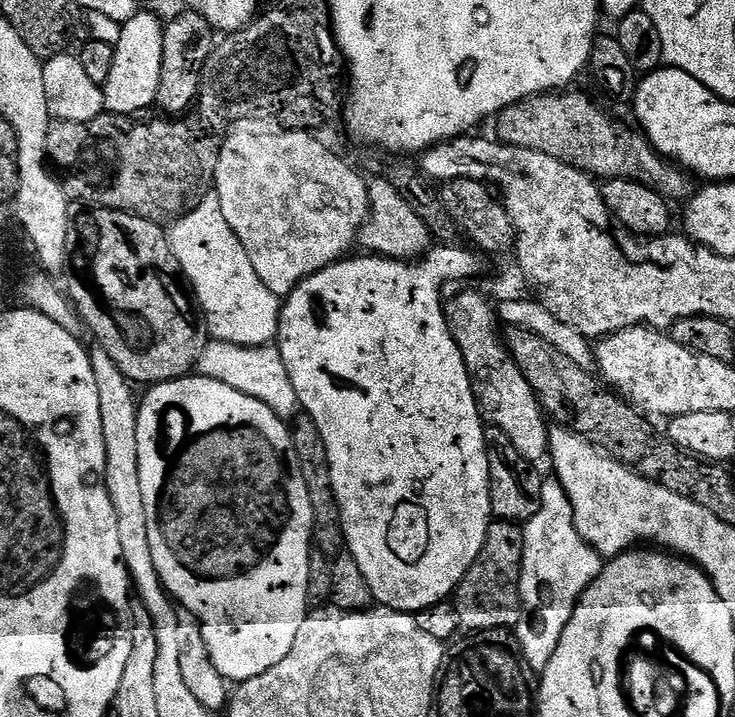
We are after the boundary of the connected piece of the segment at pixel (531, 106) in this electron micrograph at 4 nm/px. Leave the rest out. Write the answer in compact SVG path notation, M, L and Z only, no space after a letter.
M572 91L537 94L505 108L495 121L495 139L515 148L550 154L550 158L558 158L558 162L574 166L578 171L601 181L637 180L639 184L653 188L669 202L687 202L695 195L698 191L697 181L679 164L661 156L643 132L619 124L590 97Z

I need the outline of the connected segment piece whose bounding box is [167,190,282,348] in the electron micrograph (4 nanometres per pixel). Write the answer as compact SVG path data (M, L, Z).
M215 191L205 192L195 208L191 208L185 216L180 217L167 229L167 234L180 263L180 269L184 271L184 279L188 281L192 295L200 305L209 337L247 348L272 344L280 331L281 297L274 295L266 286L266 282L258 278L258 270L254 270L250 254L246 254L242 242L238 242L238 234L230 230L230 222L226 222L226 217L222 214L222 202L218 202Z

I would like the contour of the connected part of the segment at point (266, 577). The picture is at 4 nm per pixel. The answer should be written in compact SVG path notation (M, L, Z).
M189 374L181 380L171 380L165 384L153 384L145 392L148 393L144 400L142 396L136 409L138 482L142 484L142 503L146 506L146 534L150 537L154 570L158 570L158 578L165 592L187 615L196 618L206 642L206 650L210 654L210 662L214 662L218 674L222 674L229 682L258 678L258 674L266 674L266 670L278 666L278 662L282 662L282 658L290 654L294 638L298 638L298 630L310 611L308 583L310 558L314 551L316 515L310 506L310 490L306 490L306 482L300 478L300 463L289 425L274 410L270 410L266 402L258 402L258 398L250 398L250 394L242 394L242 390L226 386L226 382L218 382L199 374Z

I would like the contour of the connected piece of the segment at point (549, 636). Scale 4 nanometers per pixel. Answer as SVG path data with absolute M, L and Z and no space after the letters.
M555 478L543 481L538 514L523 525L522 531L524 565L520 575L520 602L532 620L519 620L514 635L526 662L533 672L540 674L550 658L554 658L554 650L558 650L558 642L562 642L562 630L566 630L566 622L570 622L580 596L600 575L602 558L578 534L570 500Z

